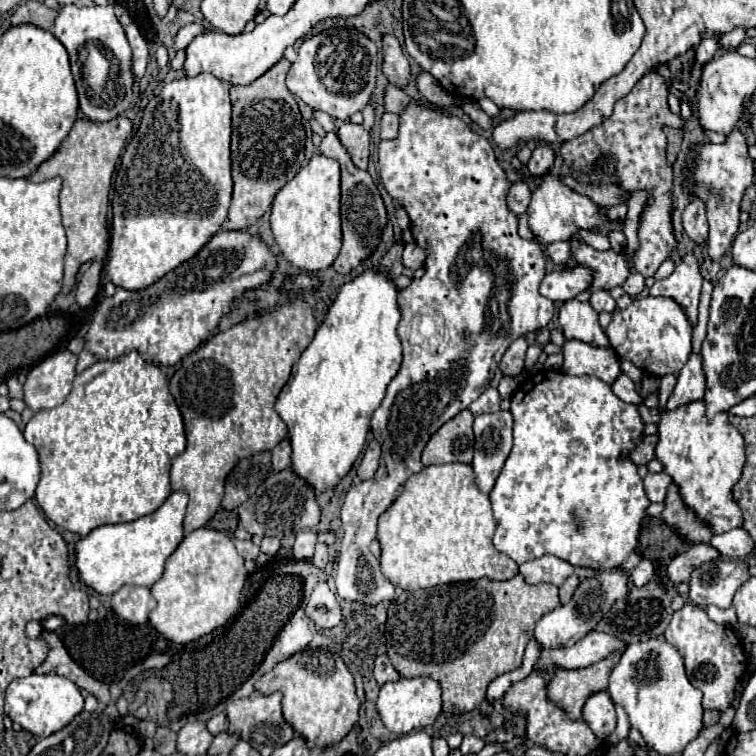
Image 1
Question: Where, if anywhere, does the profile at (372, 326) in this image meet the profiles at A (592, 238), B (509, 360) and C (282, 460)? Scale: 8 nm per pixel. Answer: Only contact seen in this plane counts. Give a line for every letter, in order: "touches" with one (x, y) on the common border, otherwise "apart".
A: apart
B: apart
C: touches (291, 451)

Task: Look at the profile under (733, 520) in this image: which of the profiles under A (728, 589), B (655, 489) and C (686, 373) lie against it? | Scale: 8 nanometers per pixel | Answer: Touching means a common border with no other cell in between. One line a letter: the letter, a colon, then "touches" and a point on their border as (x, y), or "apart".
A: apart
B: touches (669, 475)
C: touches (684, 404)

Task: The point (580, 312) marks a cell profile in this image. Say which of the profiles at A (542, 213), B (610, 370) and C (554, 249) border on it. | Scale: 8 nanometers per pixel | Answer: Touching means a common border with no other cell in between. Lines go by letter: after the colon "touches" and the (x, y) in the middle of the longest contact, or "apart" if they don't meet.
A: apart
B: touches (588, 343)
C: apart

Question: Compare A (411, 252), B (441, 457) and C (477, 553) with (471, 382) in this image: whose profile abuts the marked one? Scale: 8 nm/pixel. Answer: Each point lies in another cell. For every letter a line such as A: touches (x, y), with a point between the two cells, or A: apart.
A: touches (425, 251)
B: touches (435, 433)
C: touches (394, 500)

